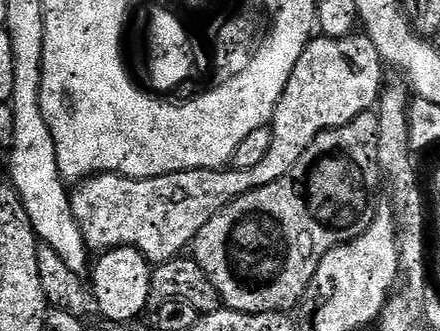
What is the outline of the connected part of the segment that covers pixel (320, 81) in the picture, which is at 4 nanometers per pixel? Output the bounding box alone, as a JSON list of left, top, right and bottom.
[69,34,385,262]

